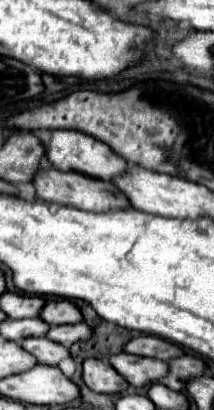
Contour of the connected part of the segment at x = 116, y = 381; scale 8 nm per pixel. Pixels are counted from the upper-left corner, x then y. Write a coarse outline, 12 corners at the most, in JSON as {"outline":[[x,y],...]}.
{"outline":[[84,360],[82,380],[100,394],[118,394],[126,380],[108,362]]}

